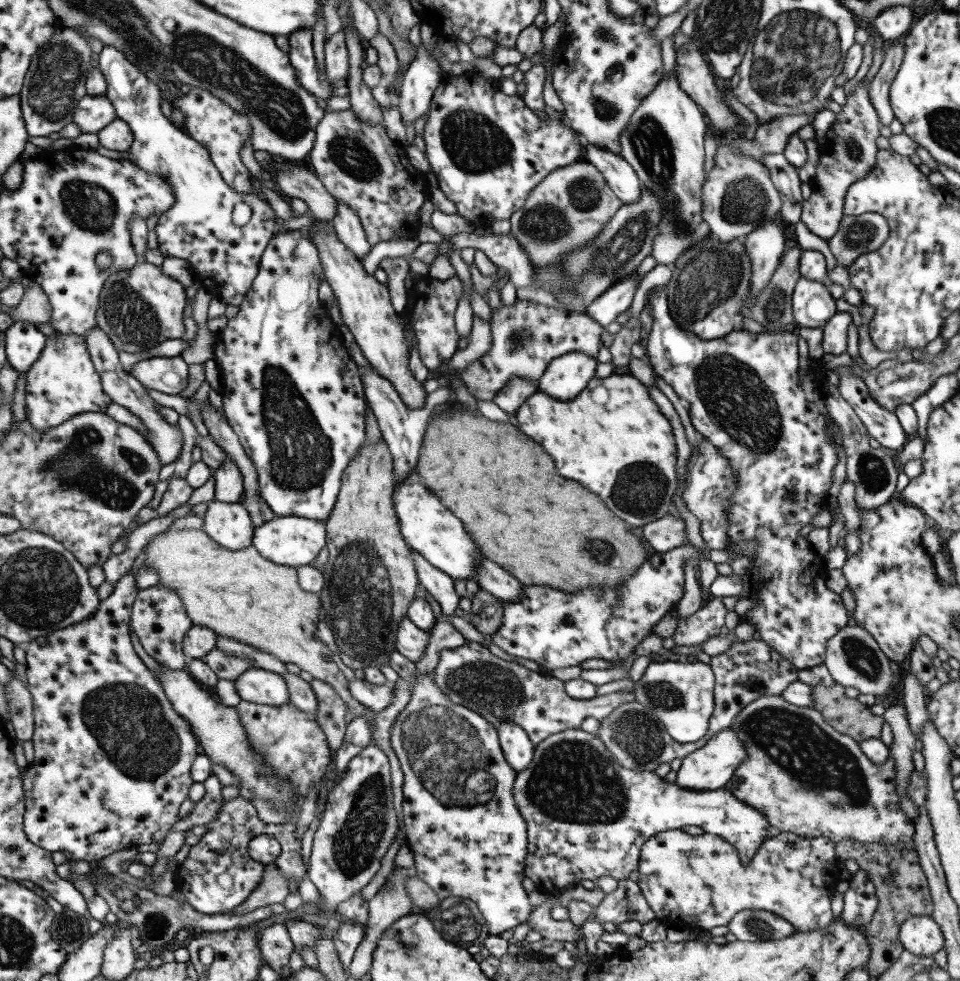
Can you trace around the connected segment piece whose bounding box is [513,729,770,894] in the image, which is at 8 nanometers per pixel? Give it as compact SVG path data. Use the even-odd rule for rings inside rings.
M571 729L550 735L535 746L532 763L522 772L516 773L513 797L527 826L529 845L527 846L528 852L525 857L524 874L537 886L538 890L547 894L550 894L553 888L570 888L570 884L578 885L580 880L595 881L599 876L612 876L612 878L615 878L617 881L628 879L630 874L638 868L640 849L644 841L648 840L650 836L658 834L658 832L681 830L686 826L697 826L700 827L704 833L720 836L720 838L726 840L726 842L733 844L738 849L739 856L745 860L753 857L760 844L762 844L762 841L769 836L767 829L770 823L766 821L766 817L762 815L761 811L738 800L731 791L724 787L716 790L692 790L679 787L675 782L670 783L666 781L665 778L658 776L655 772L635 771L634 769L624 768L624 766L621 766L614 760L614 756L608 752L606 746L602 743L602 739L598 738L597 735L588 734L588 732L584 732L584 730L581 729Z

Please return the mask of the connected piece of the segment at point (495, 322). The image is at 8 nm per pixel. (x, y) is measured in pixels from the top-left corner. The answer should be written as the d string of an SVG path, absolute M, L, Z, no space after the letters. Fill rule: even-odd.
M516 299L512 305L503 304L492 309L489 323L492 335L490 350L460 372L463 384L477 401L493 400L497 391L515 376L539 382L552 359L568 352L584 352L596 359L603 346L603 326L586 312L546 306L534 300Z

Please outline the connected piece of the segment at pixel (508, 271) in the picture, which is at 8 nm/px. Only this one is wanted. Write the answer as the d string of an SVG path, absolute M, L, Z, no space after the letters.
M462 233L448 238L451 247L456 249L474 248L486 254L490 261L498 268L498 273L506 275L516 289L535 287L532 280L533 267L524 247L518 245L512 234L484 234Z

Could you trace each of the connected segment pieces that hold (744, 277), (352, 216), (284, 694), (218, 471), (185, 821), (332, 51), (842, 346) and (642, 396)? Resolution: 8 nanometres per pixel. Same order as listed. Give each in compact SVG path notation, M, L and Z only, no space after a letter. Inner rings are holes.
M712 237L704 244L688 248L676 260L676 264L671 267L672 279L667 287L664 288L668 299L668 308L674 322L679 327L692 331L692 334L696 334L700 340L706 340L706 342L708 340L718 340L722 336L728 336L729 332L734 331L740 321L738 319L739 310L750 292L750 277L752 277L750 261L744 244L738 242L738 240L726 244Z
M336 199L336 205L338 205L338 213L332 220L336 237L338 237L338 241L346 244L346 247L358 260L363 261L372 247L366 240L360 217L350 209L350 206L338 201L338 199Z
M251 668L232 682L240 698L246 702L272 707L280 707L289 702L288 685L278 673Z
M229 457L212 470L214 477L216 501L225 503L240 503L240 495L244 493L243 477L238 465Z
M210 774L203 782L206 793L196 802L192 813L173 825L170 832L185 832L193 830L195 826L205 826L218 816L218 810L224 800L221 793L220 781L215 774Z
M338 31L325 42L325 77L330 84L346 84L350 61L345 32Z
M848 311L837 312L823 326L822 348L825 356L838 357L848 348L848 326L853 318Z
M614 372L606 378L594 377L586 385L586 388L583 388L578 393L578 396L567 401L558 400L557 398L538 390L534 392L532 396L529 396L528 400L520 406L518 412L516 412L516 420L518 420L518 428L520 428L524 434L528 434L532 440L540 442L542 448L544 448L548 454L552 454L552 458L556 460L556 468L558 468L560 476L570 478L570 480L576 480L576 482L580 482L582 486L590 488L590 492L598 494L598 496L608 504L608 508L610 508L616 516L620 516L624 522L628 522L630 526L634 526L634 531L638 532L645 524L650 524L650 522L654 522L654 520L658 520L669 514L668 512L671 510L671 498L675 493L677 485L677 474L675 471L676 441L674 441L672 426L670 425L668 418L664 416L658 409L656 403L654 403L654 400L650 397L648 388L630 372L619 374Z

